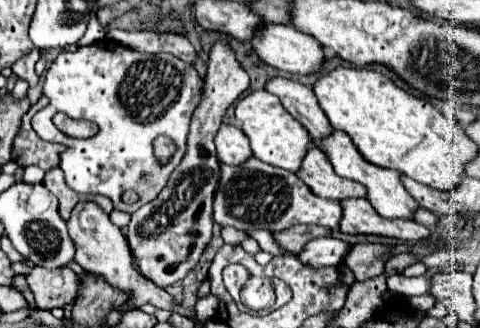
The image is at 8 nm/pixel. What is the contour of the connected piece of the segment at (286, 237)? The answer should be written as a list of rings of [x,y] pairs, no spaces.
[[[294,225],[294,229],[286,229],[282,233],[274,233],[278,237],[280,245],[284,249],[290,249],[290,253],[298,255],[304,245],[316,237],[328,237],[330,229],[328,227],[318,227],[318,225]]]

